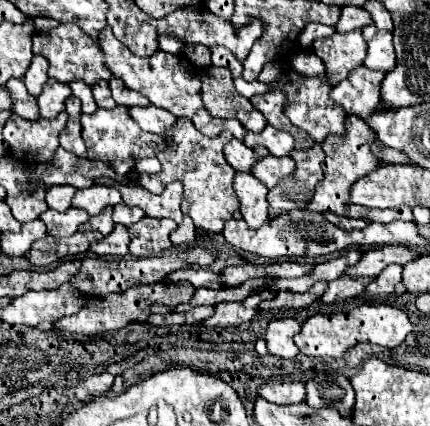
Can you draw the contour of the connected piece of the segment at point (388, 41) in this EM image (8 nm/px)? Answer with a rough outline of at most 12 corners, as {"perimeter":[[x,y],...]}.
{"perimeter":[[363,28],[367,68],[395,68],[391,32]]}

